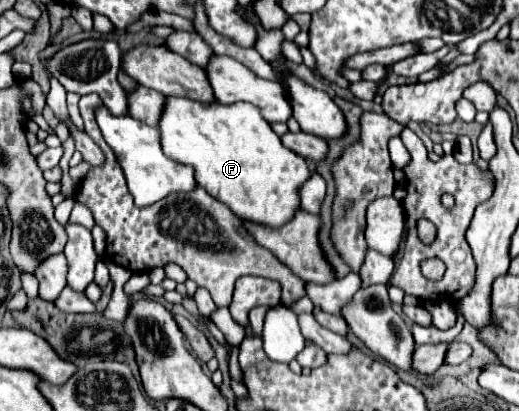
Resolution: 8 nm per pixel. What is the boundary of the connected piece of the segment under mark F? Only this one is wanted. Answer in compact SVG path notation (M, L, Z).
M167 98L159 130L165 154L175 162L193 166L197 184L205 188L213 198L227 204L243 220L257 222L261 226L283 226L283 222L289 222L289 218L301 210L299 190L303 182L309 180L311 170L303 158L281 144L279 136L261 116L261 110L257 110L257 106L249 106L247 102L223 106L219 102L203 104L187 98Z

